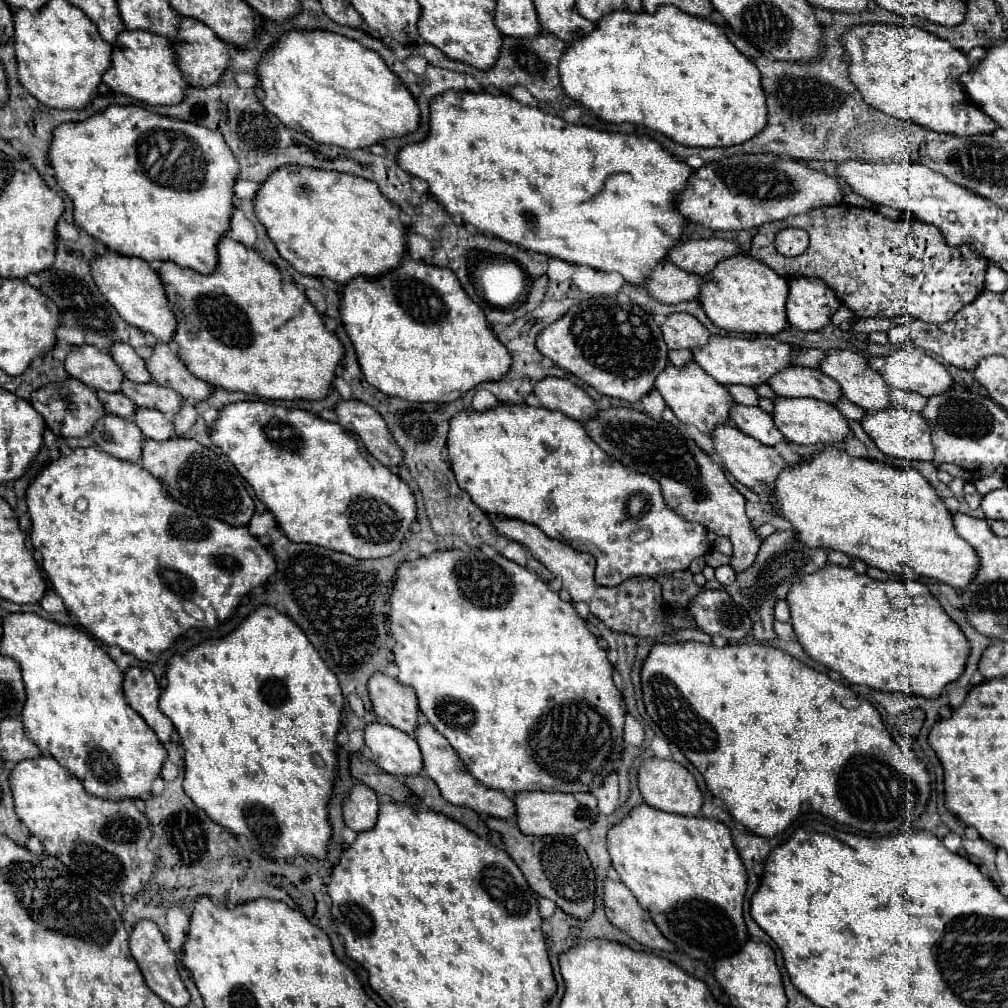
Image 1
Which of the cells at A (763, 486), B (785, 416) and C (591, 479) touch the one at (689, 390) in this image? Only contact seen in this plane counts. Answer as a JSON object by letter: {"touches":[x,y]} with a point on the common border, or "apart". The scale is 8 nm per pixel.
{"A":{"touches":[718,424]},"B":"apart","C":"apart"}

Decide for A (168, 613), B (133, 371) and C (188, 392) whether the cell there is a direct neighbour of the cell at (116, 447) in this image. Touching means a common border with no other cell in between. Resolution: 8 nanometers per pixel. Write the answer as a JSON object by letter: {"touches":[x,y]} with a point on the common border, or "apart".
{"A":{"touches":[114,456]},"B":"apart","C":"apart"}

